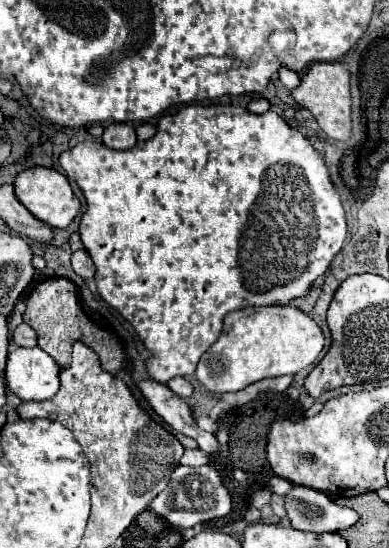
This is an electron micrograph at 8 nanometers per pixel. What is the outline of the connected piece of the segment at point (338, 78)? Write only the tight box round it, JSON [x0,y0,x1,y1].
[291,63,351,141]

